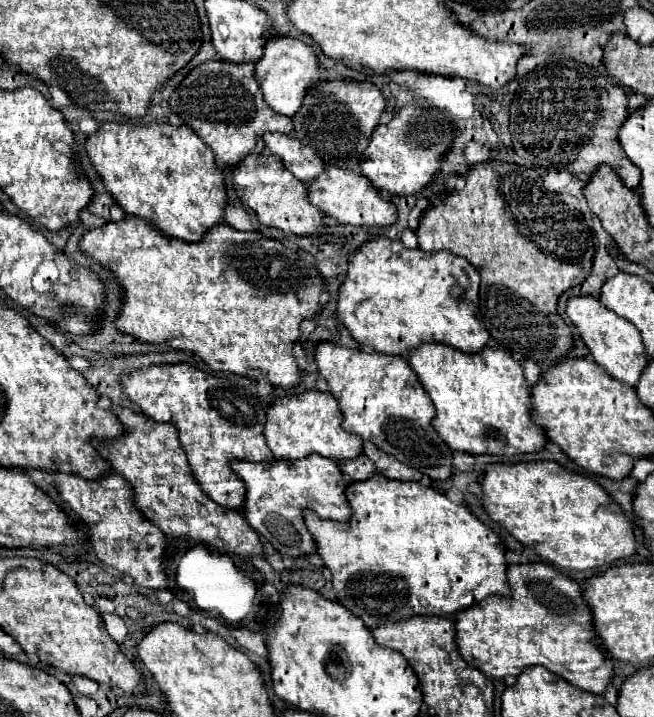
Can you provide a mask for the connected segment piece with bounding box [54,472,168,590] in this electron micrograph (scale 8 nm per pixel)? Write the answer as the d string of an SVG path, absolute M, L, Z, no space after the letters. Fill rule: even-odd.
M112 472L96 482L82 480L76 474L54 474L60 498L84 522L96 556L102 564L120 570L134 578L134 582L148 590L166 590L166 536L158 526L148 522L134 506L134 490L124 476Z

